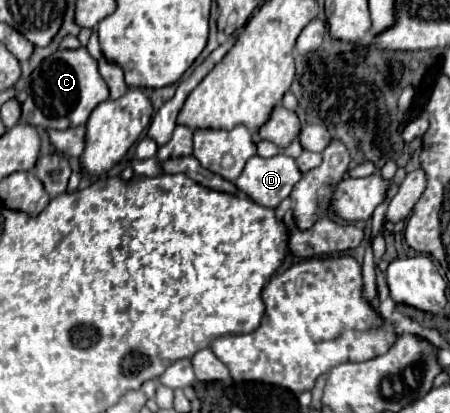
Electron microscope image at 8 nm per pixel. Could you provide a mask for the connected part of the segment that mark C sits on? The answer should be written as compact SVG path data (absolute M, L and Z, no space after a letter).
M60 48L42 60L42 64L28 78L26 94L28 98L22 104L22 122L48 130L66 130L86 124L90 112L110 96L108 84L100 76L96 60L88 54L86 48Z

